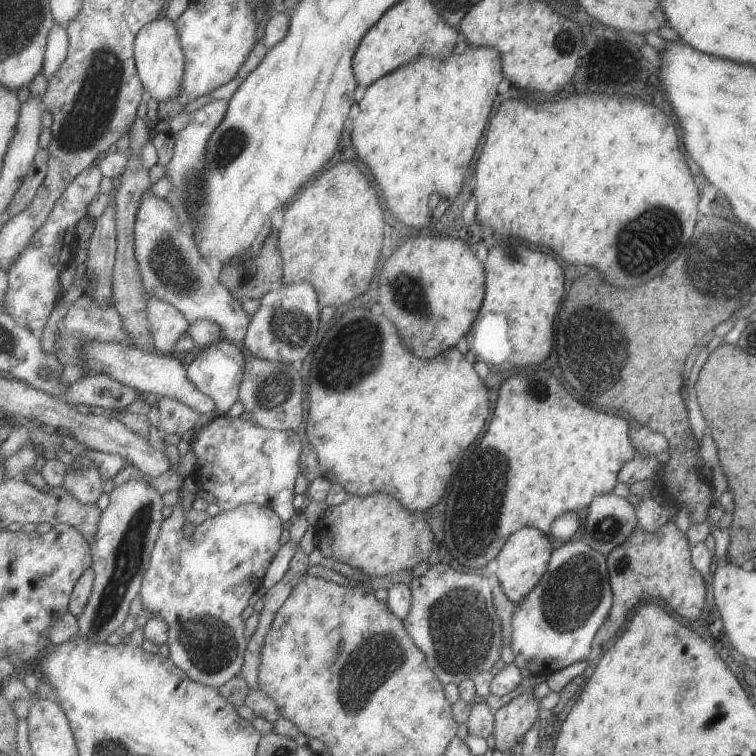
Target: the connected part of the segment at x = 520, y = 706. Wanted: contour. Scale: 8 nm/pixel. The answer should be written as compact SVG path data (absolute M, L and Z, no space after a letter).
M527 690L497 709L495 711L495 750L511 752L511 748L523 742L523 734L538 719L539 708L539 699L533 696L531 690Z

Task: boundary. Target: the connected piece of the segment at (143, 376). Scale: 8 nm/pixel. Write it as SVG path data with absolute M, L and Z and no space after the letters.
M100 341L82 347L82 353L92 370L135 388L142 396L157 394L161 398L175 398L199 414L215 410L215 400L199 390L188 378L187 368L179 355L163 354L157 350L146 350L131 344L127 347L120 343L101 343Z

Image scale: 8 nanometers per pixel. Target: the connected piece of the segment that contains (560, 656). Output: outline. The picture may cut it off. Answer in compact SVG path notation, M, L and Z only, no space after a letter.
M577 537L570 541L563 542L561 547L555 547L555 556L550 556L551 558L551 568L547 568L547 576L543 576L543 580L539 580L539 584L535 588L531 588L531 592L527 593L527 596L522 600L521 603L513 610L512 622L511 622L511 631L512 631L512 644L511 649L513 650L515 656L515 664L519 666L520 669L525 668L528 670L531 675L544 675L557 670L561 670L573 662L587 662L589 656L591 656L591 647L593 646L593 638L595 633L603 620L607 618L609 610L611 610L612 605L612 590L609 583L607 568L606 568L606 559L598 554L596 551L593 551L587 544L584 544L582 541L577 540Z

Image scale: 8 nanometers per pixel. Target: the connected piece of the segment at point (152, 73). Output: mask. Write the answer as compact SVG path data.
M166 16L147 24L147 27L139 32L136 40L136 66L146 93L152 98L159 100L160 103L177 99L184 88L186 65L186 54L178 30L175 29L174 22L168 20Z

